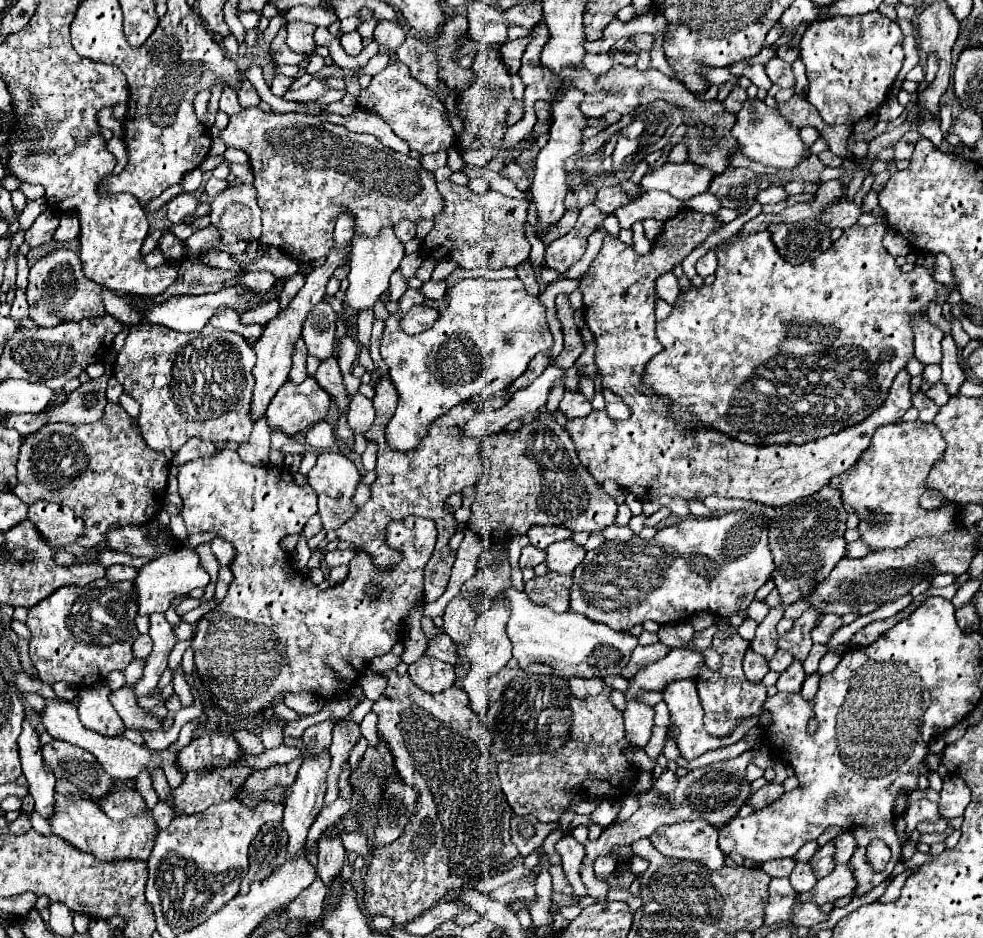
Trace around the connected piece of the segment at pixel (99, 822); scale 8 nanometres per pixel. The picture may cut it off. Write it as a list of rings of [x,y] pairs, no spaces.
[[[57,795],[55,801],[57,801],[55,805],[57,809],[55,809],[55,817],[51,819],[53,833],[69,841],[71,845],[75,845],[79,851],[91,853],[95,859],[107,861],[107,863],[125,861],[125,859],[133,859],[133,861],[149,859],[155,839],[159,835],[159,827],[155,825],[155,819],[149,811],[145,811],[139,817],[113,821],[93,801],[87,801],[81,797],[63,797],[63,795]]]

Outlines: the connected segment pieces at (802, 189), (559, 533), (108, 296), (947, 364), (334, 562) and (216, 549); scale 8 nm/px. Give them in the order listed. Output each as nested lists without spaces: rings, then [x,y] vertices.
[[[789,181],[785,183],[785,193],[787,195],[797,195],[797,193],[815,193],[817,185],[815,183],[803,183],[803,181]]]
[[[533,525],[527,531],[527,537],[531,541],[531,545],[545,549],[555,541],[563,541],[563,539],[571,539],[571,531],[563,529],[563,527],[551,527],[551,525]]]
[[[101,289],[101,299],[105,305],[105,311],[111,313],[113,317],[117,317],[123,325],[133,325],[139,323],[139,317],[135,317],[135,313],[131,313],[131,309],[127,309],[127,301],[123,301],[123,297],[115,295],[111,289]]]
[[[945,335],[941,345],[943,345],[943,361],[941,361],[943,377],[941,377],[941,381],[947,385],[949,395],[957,395],[961,383],[965,381],[963,369],[959,367],[959,361],[957,361],[957,345],[951,335]]]
[[[335,549],[335,551],[327,551],[327,553],[325,553],[325,563],[327,563],[329,567],[349,565],[353,557],[355,557],[353,551],[341,551],[341,549]]]
[[[217,536],[210,542],[210,546],[219,565],[221,567],[229,566],[235,555],[235,550],[232,544],[225,541],[222,537]]]

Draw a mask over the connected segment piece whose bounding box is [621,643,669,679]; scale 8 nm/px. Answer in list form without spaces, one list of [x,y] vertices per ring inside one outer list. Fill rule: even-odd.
[[[655,643],[655,645],[647,645],[647,647],[637,645],[637,647],[633,649],[633,653],[631,653],[629,663],[627,663],[625,669],[621,671],[621,675],[623,675],[625,679],[633,679],[643,667],[647,667],[649,663],[655,663],[655,661],[663,659],[667,653],[669,653],[669,647],[663,645],[663,643]]]

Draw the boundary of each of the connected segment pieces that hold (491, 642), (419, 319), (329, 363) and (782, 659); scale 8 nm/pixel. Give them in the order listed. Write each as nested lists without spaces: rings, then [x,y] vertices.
[[[497,605],[483,617],[477,617],[471,641],[463,647],[463,655],[467,655],[469,659],[469,671],[463,679],[463,691],[467,693],[469,707],[475,713],[483,713],[487,707],[487,679],[497,675],[511,659],[511,641],[505,633],[505,621],[507,621],[507,605]]]
[[[426,304],[415,305],[411,310],[401,319],[401,327],[403,331],[415,335],[415,333],[423,333],[427,331],[437,319],[439,319],[439,311],[434,308],[428,308]]]
[[[329,357],[329,359],[321,361],[321,365],[319,365],[317,373],[315,373],[315,379],[337,401],[339,413],[345,413],[349,399],[347,399],[347,393],[345,393],[345,385],[343,385],[343,377],[341,377],[337,359]]]
[[[779,649],[779,651],[775,653],[775,657],[769,661],[769,669],[771,669],[771,671],[777,671],[777,673],[783,673],[791,663],[793,663],[793,655]]]

